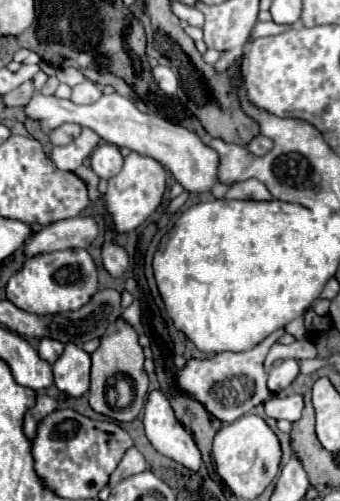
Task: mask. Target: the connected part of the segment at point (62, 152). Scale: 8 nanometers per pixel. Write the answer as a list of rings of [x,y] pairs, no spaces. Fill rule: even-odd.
[[[82,129],[80,137],[76,137],[72,143],[62,145],[62,147],[54,147],[50,157],[52,157],[52,161],[56,163],[58,169],[74,171],[98,147],[98,143],[100,143],[100,135],[96,131]]]

